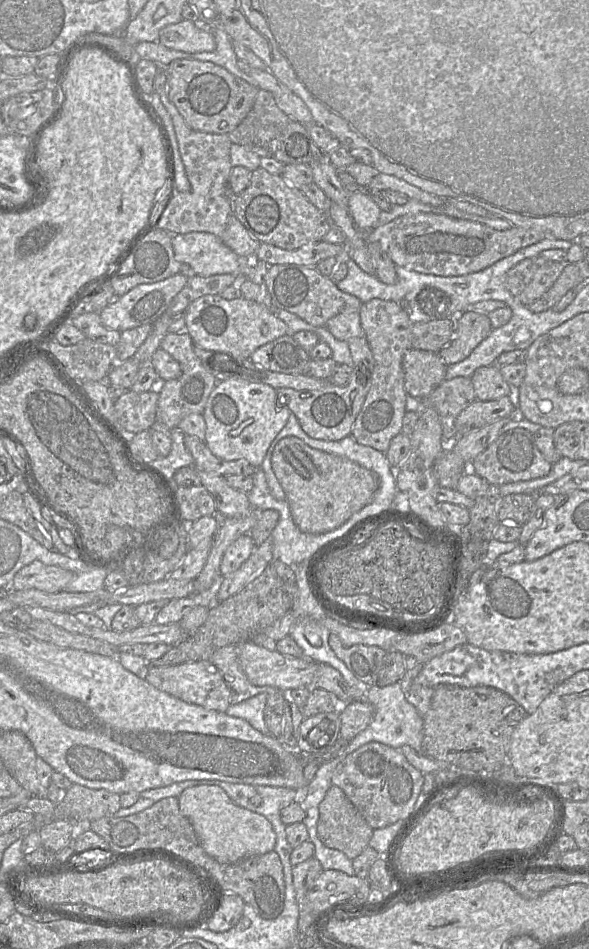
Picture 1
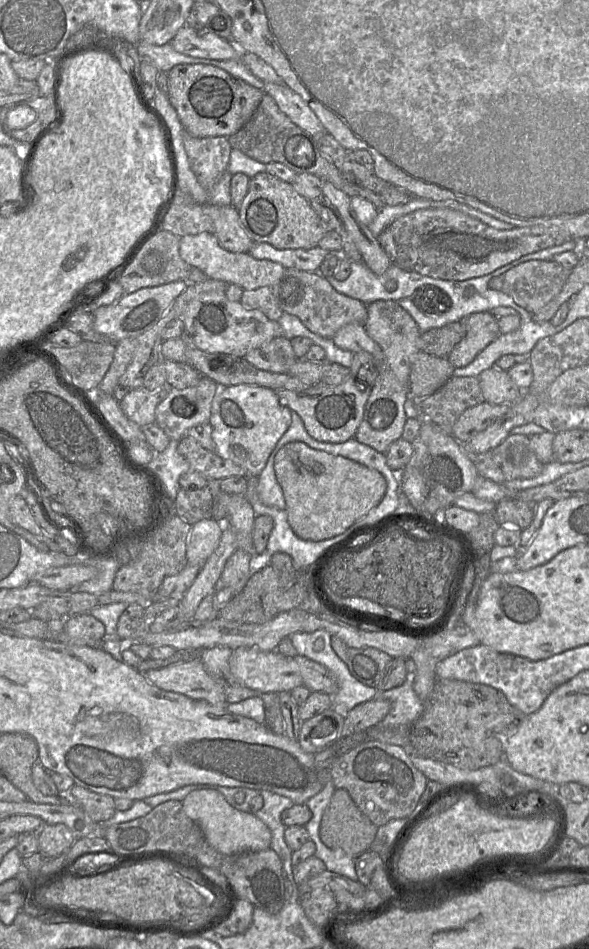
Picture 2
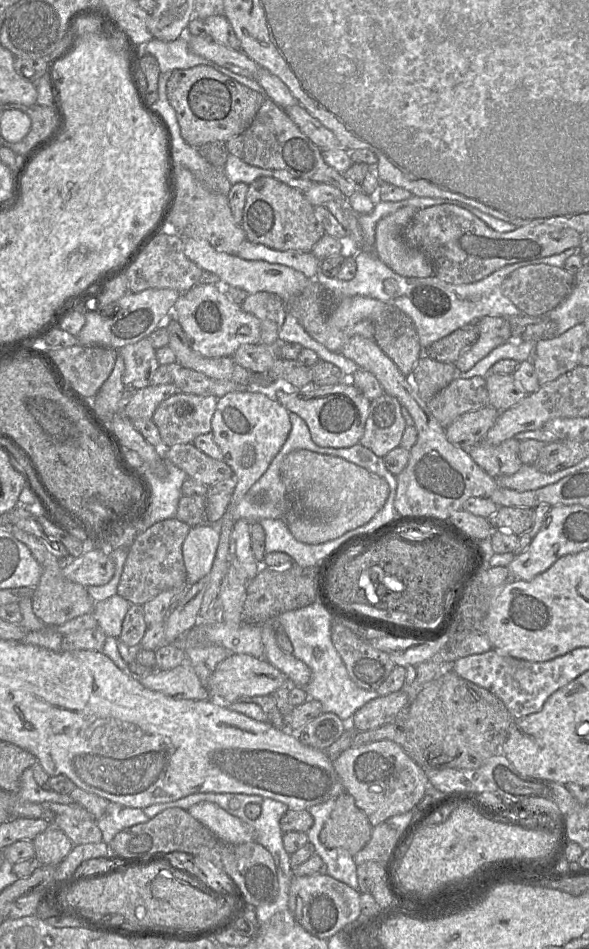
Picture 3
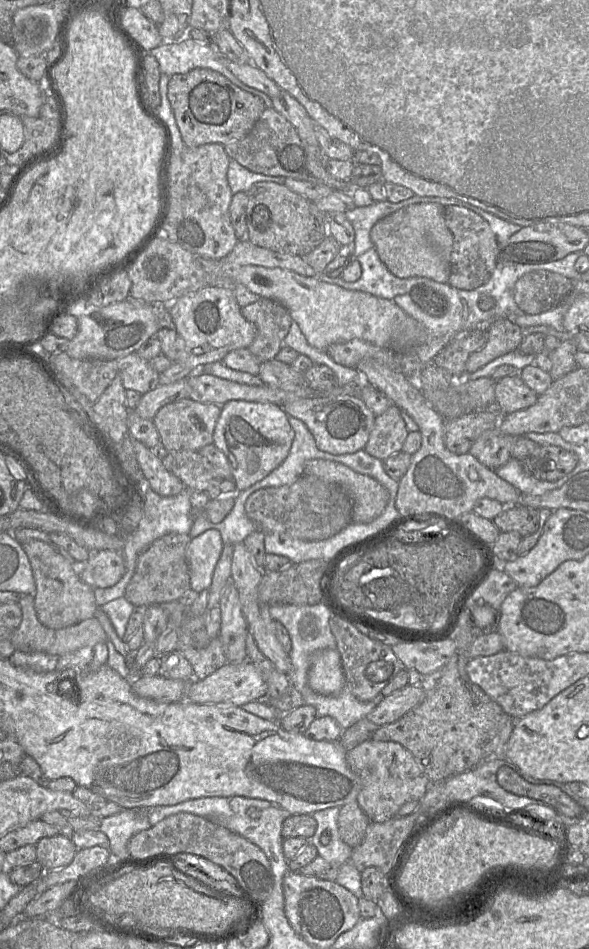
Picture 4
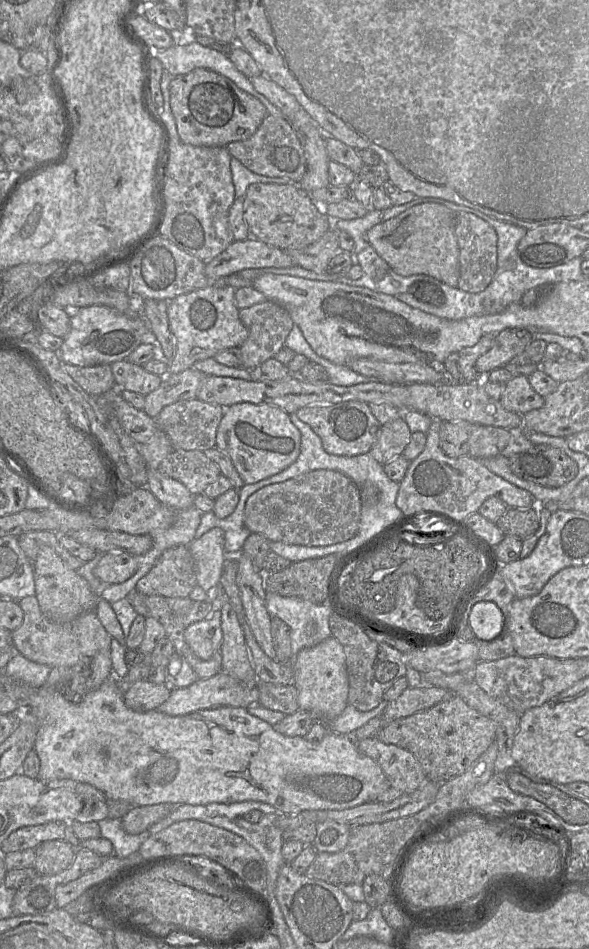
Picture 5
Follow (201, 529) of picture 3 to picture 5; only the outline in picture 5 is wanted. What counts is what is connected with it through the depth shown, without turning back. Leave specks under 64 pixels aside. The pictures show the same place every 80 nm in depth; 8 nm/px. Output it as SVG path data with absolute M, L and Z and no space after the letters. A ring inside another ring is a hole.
M219 528L207 531L194 539L188 549L195 565L197 585L206 592L219 586L226 562L223 531Z

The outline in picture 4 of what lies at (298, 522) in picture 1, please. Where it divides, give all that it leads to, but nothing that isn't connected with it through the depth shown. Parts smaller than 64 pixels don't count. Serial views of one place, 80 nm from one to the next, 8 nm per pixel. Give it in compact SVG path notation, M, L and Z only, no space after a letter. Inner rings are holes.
M325 459L309 460L305 464L303 475L312 475L345 488L353 499L352 523L373 521L383 512L389 501L389 492L380 482L370 476L357 473L342 463Z

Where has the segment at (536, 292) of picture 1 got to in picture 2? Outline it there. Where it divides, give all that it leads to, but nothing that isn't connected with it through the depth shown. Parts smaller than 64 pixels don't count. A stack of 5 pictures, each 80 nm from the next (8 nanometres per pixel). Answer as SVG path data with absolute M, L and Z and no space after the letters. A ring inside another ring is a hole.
M529 260L519 263L500 276L493 278L489 286L509 295L517 305L534 314L545 307L561 292L569 274L569 269L553 260Z

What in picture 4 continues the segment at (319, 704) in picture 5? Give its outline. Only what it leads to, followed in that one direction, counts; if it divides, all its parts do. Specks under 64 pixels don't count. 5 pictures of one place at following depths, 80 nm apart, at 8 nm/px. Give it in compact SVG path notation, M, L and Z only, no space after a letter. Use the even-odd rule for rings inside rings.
M323 649L311 655L310 688L321 695L338 695L345 687L341 655L337 649Z

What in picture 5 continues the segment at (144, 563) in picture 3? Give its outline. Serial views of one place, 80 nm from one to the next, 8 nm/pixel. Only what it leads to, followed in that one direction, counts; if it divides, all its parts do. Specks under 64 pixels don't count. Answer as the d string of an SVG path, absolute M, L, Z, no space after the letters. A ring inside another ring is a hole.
M187 545L165 550L150 571L138 580L135 591L149 596L189 597L197 586L195 565Z

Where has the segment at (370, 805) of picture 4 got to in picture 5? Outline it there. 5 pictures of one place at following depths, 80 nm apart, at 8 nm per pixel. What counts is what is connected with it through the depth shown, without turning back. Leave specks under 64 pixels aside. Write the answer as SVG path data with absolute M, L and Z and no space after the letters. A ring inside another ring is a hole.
M376 737L356 743L362 754L381 767L388 780L388 789L377 796L377 802L391 802L415 791L427 781L420 763L408 750L385 744Z

